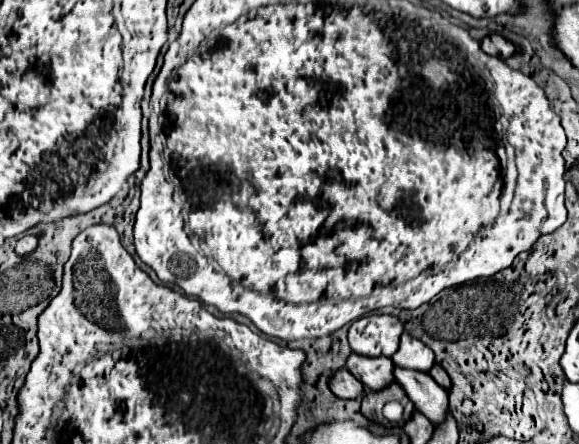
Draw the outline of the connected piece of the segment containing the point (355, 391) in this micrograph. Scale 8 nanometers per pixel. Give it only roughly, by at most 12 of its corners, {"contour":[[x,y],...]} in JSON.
{"contour":[[347,368],[329,378],[337,398],[359,398],[363,384]]}

